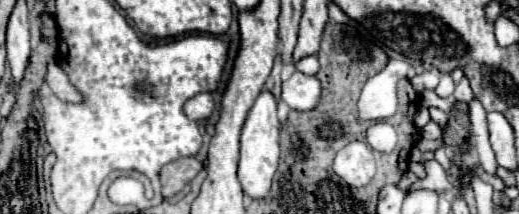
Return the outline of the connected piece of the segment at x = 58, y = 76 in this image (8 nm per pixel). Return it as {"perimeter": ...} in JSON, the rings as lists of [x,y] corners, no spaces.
{"perimeter":[[[48,64],[46,68],[46,82],[50,86],[50,90],[64,102],[80,102],[80,94],[76,92],[76,88],[72,88],[72,84],[68,82],[68,76],[64,74],[64,70],[58,64]]]}

